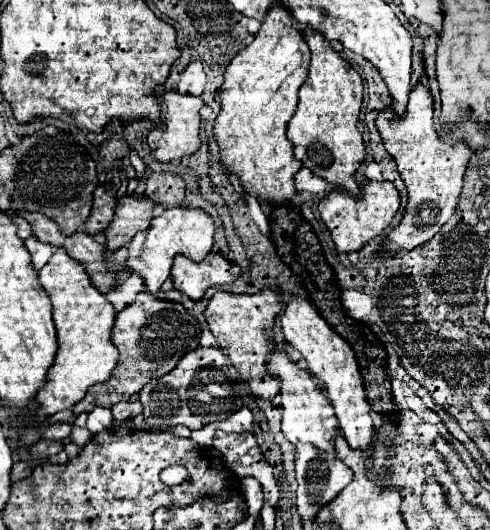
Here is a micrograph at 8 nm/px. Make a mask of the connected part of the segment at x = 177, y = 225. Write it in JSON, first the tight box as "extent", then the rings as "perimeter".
{"extent":[124,207,216,293],"perimeter":[[[194,207],[166,209],[160,217],[154,217],[150,221],[150,227],[146,231],[140,231],[130,241],[130,249],[128,249],[130,253],[128,253],[124,269],[140,273],[144,277],[148,291],[158,293],[162,283],[170,277],[174,255],[184,253],[192,261],[202,261],[214,245],[214,231],[216,231],[214,219],[204,209],[194,209]]]}

